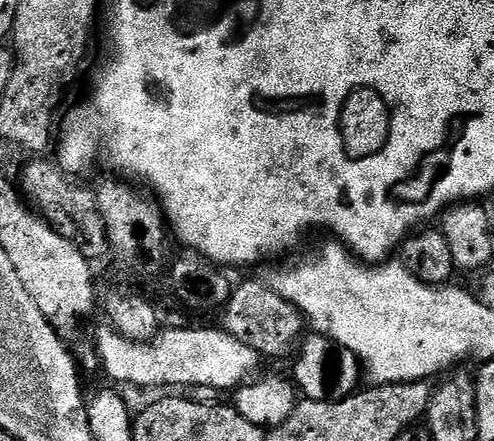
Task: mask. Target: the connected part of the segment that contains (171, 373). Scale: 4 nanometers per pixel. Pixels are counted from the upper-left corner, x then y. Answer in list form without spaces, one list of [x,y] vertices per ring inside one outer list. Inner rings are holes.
[[[105,324],[95,343],[100,369],[106,370],[115,381],[130,382],[133,386],[209,386],[216,392],[236,391],[258,373],[257,365],[262,365],[263,359],[247,348],[243,340],[235,340],[224,328],[216,329],[165,328],[148,342],[134,342],[118,334],[112,325]]]

